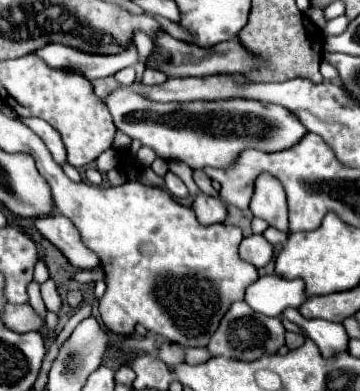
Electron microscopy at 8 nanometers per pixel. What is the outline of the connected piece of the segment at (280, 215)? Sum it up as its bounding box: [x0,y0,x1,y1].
[250,174,288,232]

